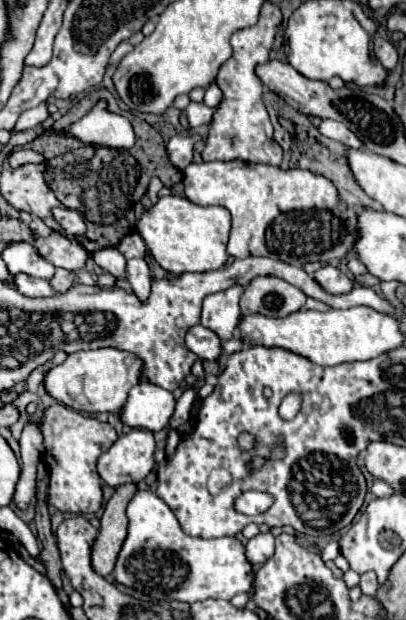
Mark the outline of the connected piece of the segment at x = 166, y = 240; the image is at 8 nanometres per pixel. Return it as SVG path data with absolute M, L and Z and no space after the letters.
M163 196L137 224L141 238L159 266L171 274L211 272L227 264L227 240L231 232L231 214L223 206L197 206L185 196Z

